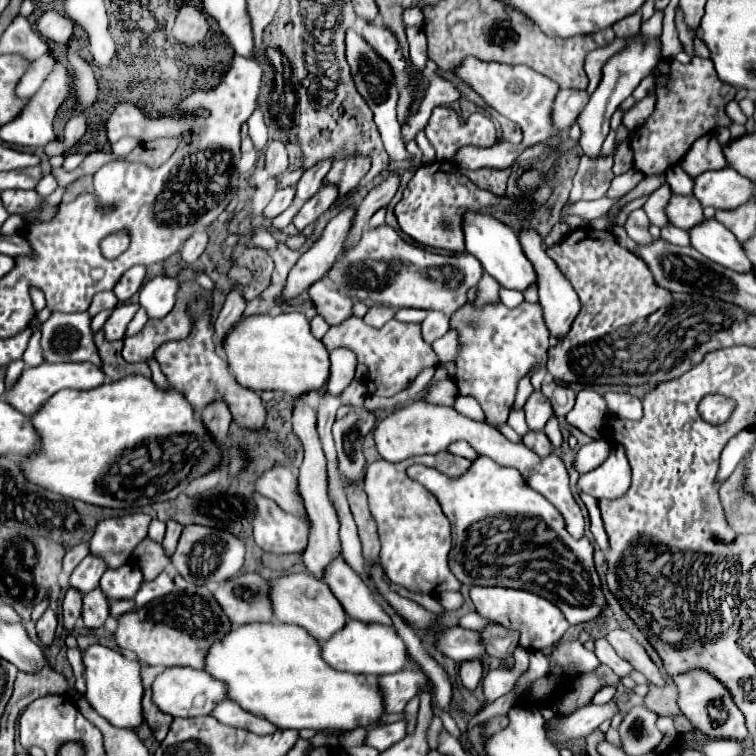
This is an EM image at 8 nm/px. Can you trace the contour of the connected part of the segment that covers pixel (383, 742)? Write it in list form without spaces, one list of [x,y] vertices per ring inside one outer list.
[[[400,720],[400,722],[394,722],[394,724],[384,724],[384,726],[374,726],[366,732],[366,738],[364,738],[364,744],[366,746],[374,746],[376,750],[386,750],[390,748],[392,744],[396,744],[398,740],[402,740],[406,736],[406,724]]]

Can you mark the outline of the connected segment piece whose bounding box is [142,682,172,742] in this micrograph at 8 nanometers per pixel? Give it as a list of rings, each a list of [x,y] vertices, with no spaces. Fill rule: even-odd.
[[[146,682],[146,692],[144,692],[144,698],[142,698],[142,714],[144,714],[146,724],[148,724],[150,730],[152,730],[154,738],[156,738],[158,742],[162,742],[162,740],[166,738],[166,734],[168,734],[172,716],[160,712],[160,710],[152,704],[150,694],[152,694],[152,692],[150,692],[150,686],[148,686],[148,682]]]

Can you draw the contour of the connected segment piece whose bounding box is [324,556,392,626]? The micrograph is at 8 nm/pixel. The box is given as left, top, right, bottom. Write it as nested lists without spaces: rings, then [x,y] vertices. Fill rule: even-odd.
[[[342,556],[326,568],[324,582],[330,586],[348,618],[372,622],[372,616],[380,610],[382,616],[376,616],[376,624],[392,626],[392,618],[382,610],[382,606],[374,600],[372,590],[366,588],[362,578],[342,560]]]

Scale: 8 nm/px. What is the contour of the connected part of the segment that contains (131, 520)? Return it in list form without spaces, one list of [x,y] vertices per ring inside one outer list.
[[[132,514],[120,518],[102,520],[94,536],[90,538],[90,550],[94,556],[106,560],[108,568],[118,568],[130,560],[132,550],[146,538],[150,516]]]

